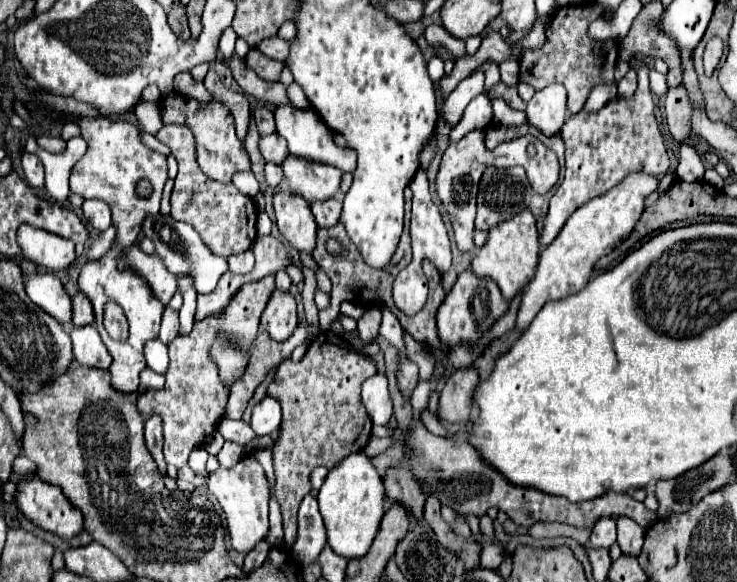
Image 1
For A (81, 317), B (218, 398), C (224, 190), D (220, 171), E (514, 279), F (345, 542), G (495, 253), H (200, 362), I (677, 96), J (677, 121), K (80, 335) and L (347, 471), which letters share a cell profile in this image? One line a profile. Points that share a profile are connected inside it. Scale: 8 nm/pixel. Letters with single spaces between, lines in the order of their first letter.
A
B H
C
D
E G
F L
I J
K

